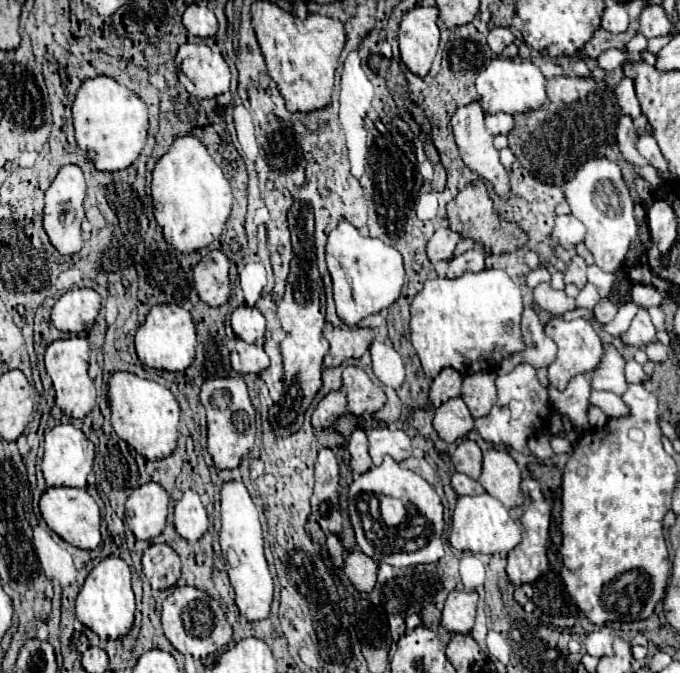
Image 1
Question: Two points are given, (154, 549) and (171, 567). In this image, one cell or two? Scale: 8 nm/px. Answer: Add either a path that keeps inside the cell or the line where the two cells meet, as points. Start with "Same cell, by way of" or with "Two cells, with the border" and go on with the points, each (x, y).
Same cell, by way of (163, 547)

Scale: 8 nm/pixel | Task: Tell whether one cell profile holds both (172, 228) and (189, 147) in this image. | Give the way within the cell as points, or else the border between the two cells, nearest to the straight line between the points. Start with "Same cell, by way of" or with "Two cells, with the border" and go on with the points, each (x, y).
Same cell, by way of (184, 189)

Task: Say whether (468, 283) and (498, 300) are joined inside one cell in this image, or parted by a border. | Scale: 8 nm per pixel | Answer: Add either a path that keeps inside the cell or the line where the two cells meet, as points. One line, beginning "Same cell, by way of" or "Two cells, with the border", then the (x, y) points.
Same cell, by way of (483, 293)

